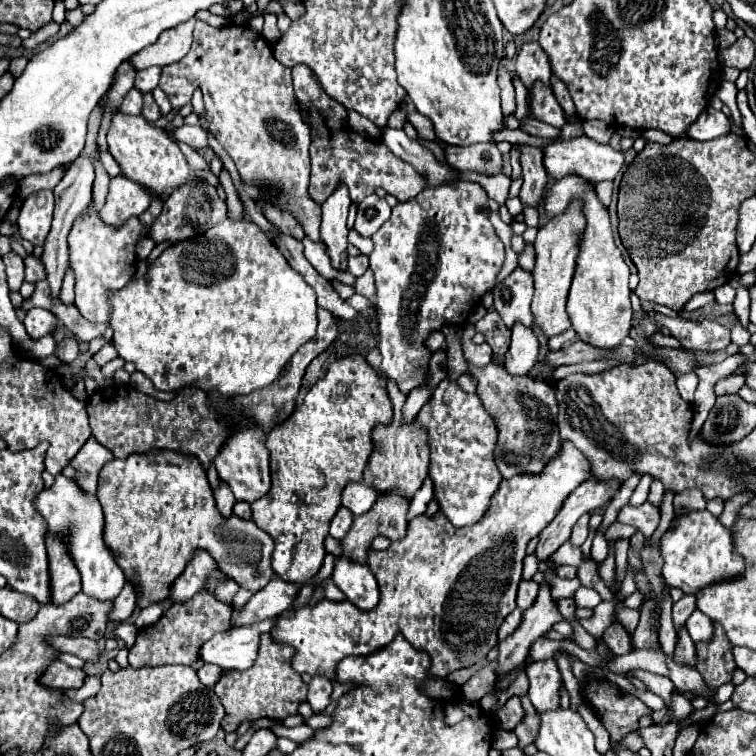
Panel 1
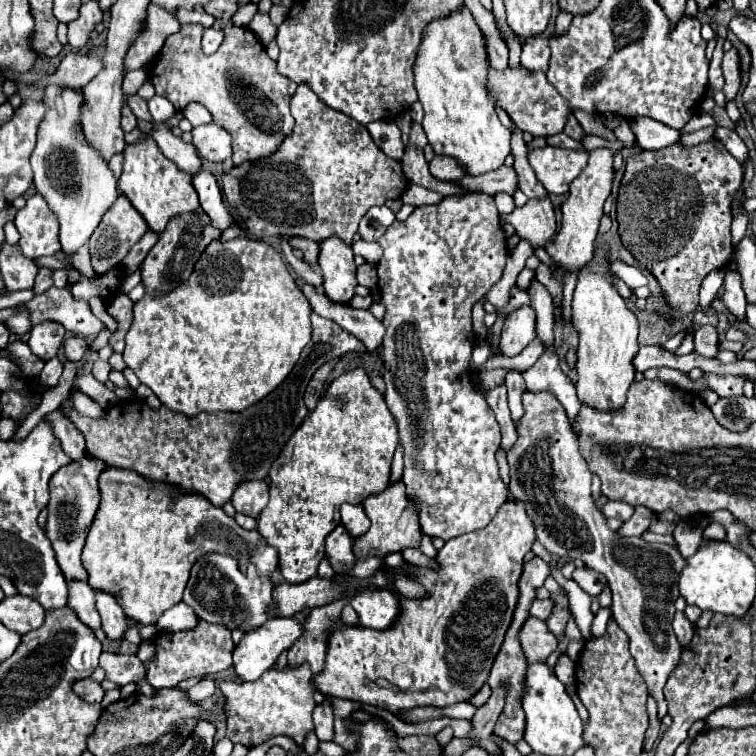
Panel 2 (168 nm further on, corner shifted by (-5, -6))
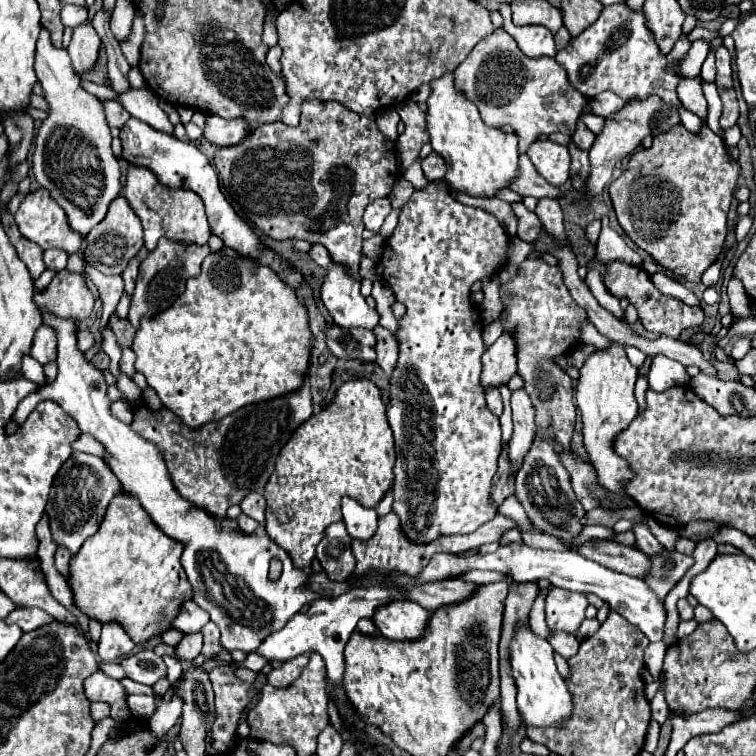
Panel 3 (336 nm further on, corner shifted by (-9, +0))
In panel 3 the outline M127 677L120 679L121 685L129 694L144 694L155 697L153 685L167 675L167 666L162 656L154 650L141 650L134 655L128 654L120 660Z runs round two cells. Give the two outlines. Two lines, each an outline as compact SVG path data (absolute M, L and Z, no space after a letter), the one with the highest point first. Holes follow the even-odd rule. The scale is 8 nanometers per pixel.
M141 650L134 655L128 654L120 660L120 664L129 679L149 687L153 687L167 675L167 666L162 656L155 654L154 650Z
M123 677L123 679L119 680L121 682L121 685L125 687L125 691L127 691L129 694L144 694L155 697L155 694L153 693L153 687L149 687L147 685L143 685L142 683L137 683L136 681L133 681L129 679L128 677Z

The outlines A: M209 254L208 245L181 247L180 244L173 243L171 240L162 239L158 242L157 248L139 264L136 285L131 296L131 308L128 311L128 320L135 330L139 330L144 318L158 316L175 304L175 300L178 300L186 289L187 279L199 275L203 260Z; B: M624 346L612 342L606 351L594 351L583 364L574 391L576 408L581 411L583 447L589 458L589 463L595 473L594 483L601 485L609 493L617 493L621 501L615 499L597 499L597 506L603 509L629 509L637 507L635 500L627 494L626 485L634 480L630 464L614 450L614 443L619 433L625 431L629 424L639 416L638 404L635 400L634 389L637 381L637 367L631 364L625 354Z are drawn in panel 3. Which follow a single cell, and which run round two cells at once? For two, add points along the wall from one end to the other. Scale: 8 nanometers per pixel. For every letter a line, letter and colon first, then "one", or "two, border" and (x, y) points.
A: one
B: one

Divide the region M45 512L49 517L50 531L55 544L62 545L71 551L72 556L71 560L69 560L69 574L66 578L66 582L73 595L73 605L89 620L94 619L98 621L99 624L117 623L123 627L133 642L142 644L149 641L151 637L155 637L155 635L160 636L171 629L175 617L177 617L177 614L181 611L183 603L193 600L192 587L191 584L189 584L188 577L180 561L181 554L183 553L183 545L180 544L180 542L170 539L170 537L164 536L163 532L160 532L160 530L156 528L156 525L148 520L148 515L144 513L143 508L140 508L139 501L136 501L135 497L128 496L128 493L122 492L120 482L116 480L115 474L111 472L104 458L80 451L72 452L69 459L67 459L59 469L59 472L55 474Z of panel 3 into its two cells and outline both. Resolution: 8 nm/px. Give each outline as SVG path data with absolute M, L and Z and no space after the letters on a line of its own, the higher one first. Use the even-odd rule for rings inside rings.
M80 451L72 452L69 459L59 469L59 472L55 474L45 508L45 512L49 517L50 531L55 544L69 549L71 554L78 553L84 541L94 536L94 533L98 533L99 527L105 518L107 507L110 505L111 500L114 500L114 497L118 496L121 492L120 482L116 480L115 474L111 472L104 458Z
M121 492L118 496L111 500L110 505L105 512L105 518L102 521L102 525L99 527L98 533L94 533L94 536L86 539L79 552L72 554L71 560L69 560L69 574L66 578L67 585L71 589L73 595L73 605L77 607L77 610L81 611L89 620L94 619L99 624L117 623L123 627L127 635L131 637L131 640L138 643L145 643L149 641L151 637L155 635L161 635L167 630L172 628L172 624L177 617L177 614L181 611L181 606L186 601L193 600L193 591L191 584L189 584L188 577L185 574L180 561L181 554L183 553L183 545L180 542L170 539L170 537L164 536L163 532L160 532L156 525L152 524L152 521L148 520L147 513L144 513L144 509L140 508L139 501L136 501L135 497L128 496L128 493Z

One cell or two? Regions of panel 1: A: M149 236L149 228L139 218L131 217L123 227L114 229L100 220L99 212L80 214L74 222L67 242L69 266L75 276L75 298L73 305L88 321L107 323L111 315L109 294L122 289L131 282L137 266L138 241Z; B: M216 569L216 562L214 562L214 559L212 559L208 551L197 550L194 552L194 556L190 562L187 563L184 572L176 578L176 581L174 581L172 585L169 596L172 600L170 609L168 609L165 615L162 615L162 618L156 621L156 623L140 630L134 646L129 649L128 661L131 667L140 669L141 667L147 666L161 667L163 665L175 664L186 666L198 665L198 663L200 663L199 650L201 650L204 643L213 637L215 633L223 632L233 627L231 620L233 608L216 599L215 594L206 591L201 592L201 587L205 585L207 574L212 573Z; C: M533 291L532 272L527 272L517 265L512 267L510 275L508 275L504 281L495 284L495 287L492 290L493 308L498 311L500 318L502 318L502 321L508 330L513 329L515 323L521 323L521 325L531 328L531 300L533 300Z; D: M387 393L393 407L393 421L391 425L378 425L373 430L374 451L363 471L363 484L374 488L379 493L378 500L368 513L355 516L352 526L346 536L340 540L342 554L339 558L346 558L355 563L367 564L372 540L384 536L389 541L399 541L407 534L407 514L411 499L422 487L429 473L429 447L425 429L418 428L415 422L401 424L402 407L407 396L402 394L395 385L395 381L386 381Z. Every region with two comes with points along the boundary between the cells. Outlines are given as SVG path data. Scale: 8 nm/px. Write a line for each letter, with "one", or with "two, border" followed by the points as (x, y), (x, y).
A: one
B: two, border (200, 592), (196, 592), (188, 599), (172, 603)
C: one
D: two, border (379, 496), (388, 492), (394, 492), (409, 500)

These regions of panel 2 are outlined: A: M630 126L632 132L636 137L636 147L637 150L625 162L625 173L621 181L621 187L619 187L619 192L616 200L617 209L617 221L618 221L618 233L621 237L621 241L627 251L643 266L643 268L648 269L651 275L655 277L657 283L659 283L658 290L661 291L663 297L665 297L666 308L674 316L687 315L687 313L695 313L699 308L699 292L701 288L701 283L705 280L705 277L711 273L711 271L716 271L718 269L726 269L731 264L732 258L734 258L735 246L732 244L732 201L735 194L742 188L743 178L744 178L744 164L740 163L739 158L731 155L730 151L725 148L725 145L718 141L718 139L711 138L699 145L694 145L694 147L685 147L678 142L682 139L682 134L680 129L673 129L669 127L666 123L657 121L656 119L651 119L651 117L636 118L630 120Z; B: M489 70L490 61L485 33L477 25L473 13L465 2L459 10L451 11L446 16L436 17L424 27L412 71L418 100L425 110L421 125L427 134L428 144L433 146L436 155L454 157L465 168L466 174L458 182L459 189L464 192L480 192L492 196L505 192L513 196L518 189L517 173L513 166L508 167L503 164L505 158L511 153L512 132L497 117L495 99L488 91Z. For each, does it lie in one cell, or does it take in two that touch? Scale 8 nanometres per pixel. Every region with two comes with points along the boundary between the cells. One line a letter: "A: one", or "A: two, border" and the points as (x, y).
A: two, border (677, 144), (673, 143), (657, 149), (639, 150)
B: two, border (504, 164), (487, 172), (466, 174)

